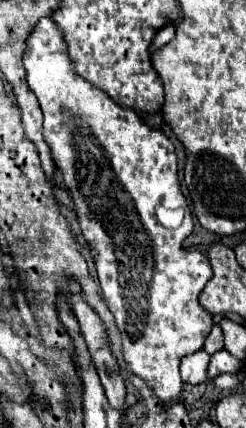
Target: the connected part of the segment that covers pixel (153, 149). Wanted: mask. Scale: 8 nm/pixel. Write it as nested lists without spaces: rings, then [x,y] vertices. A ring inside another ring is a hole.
[[[42,18],[38,22],[38,26],[32,30],[32,36],[28,38],[28,48],[24,52],[24,68],[26,68],[26,78],[28,78],[28,86],[30,90],[36,94],[38,102],[40,102],[40,108],[42,108],[42,114],[44,114],[44,140],[46,144],[50,146],[50,150],[54,152],[54,162],[58,166],[58,170],[62,172],[64,176],[64,182],[68,186],[68,192],[76,204],[76,214],[78,214],[78,220],[80,220],[80,228],[82,228],[82,234],[84,238],[88,240],[88,246],[90,246],[90,252],[92,252],[92,258],[96,262],[96,272],[98,272],[98,280],[100,280],[100,286],[104,290],[104,300],[110,308],[110,312],[114,314],[116,318],[116,326],[122,334],[122,348],[124,348],[124,360],[126,360],[126,366],[130,368],[130,372],[134,372],[136,376],[140,376],[152,390],[154,394],[164,400],[164,402],[176,402],[180,396],[182,396],[182,380],[180,380],[180,374],[178,374],[178,366],[180,366],[180,360],[182,356],[186,354],[192,354],[196,350],[202,350],[204,346],[204,340],[206,336],[210,334],[212,330],[212,316],[204,312],[204,308],[200,308],[200,302],[198,302],[198,296],[206,284],[206,276],[212,276],[212,270],[210,270],[210,264],[208,264],[208,258],[206,256],[200,256],[200,252],[188,252],[188,250],[182,250],[182,240],[186,236],[192,234],[194,230],[194,222],[192,222],[192,212],[188,210],[188,202],[186,198],[182,196],[180,192],[180,182],[178,182],[178,168],[176,168],[176,154],[174,154],[174,146],[172,142],[160,132],[160,130],[154,130],[150,128],[134,110],[128,110],[128,108],[120,108],[118,104],[114,104],[108,96],[104,96],[100,92],[100,88],[92,88],[92,84],[86,84],[86,80],[80,80],[76,78],[76,72],[72,68],[72,62],[68,58],[68,52],[66,52],[66,44],[64,44],[64,38],[58,34],[58,28],[56,24],[52,24],[50,18]],[[162,204],[162,206],[168,206],[168,208],[184,208],[184,220],[178,228],[174,230],[168,230],[164,228],[158,220],[156,220],[156,206]]]

